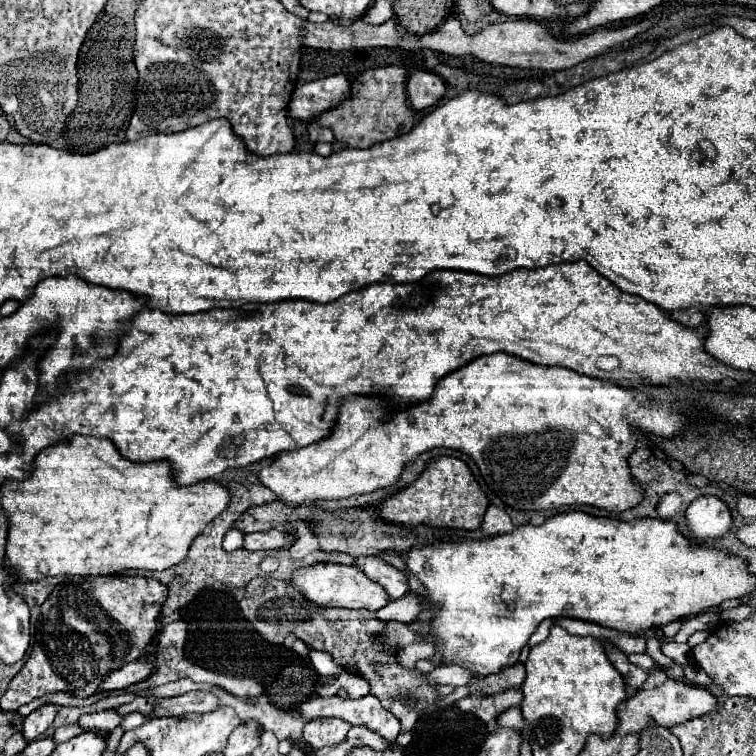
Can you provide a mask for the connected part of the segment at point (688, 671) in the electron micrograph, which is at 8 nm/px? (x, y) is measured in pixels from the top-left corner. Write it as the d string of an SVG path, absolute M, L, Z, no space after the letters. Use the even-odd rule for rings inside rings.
M692 664L685 667L684 676L689 683L700 687L707 687L713 683L711 677L705 671Z

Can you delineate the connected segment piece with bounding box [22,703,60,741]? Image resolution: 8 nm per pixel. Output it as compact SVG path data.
M46 703L46 705L42 705L40 709L36 709L34 713L30 713L30 715L24 719L24 727L22 727L22 733L26 735L26 739L32 741L32 739L36 739L42 731L46 731L46 729L52 725L52 721L54 721L54 717L58 715L58 711L60 711L60 705Z

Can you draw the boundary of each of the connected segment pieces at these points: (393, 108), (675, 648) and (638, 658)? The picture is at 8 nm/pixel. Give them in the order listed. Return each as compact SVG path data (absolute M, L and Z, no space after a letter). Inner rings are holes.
M388 65L380 69L366 69L354 85L350 85L350 95L336 107L324 111L312 123L318 127L332 129L336 141L346 147L366 149L374 143L400 137L412 129L414 109L408 105L406 97L406 69Z
M670 641L670 643L664 643L662 645L662 651L664 655L668 655L670 659L674 659L676 663L690 663L690 647L688 643L676 643L676 641Z
M636 653L636 655L628 655L630 663L634 663L636 667L642 667L644 671L652 671L656 669L656 661L648 655L648 653Z

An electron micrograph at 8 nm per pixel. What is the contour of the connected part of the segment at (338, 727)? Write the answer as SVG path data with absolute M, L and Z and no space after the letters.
M314 719L304 727L304 739L312 749L336 747L346 741L346 733L350 731L350 723L344 719Z

